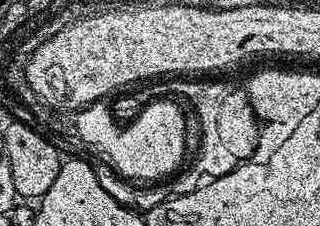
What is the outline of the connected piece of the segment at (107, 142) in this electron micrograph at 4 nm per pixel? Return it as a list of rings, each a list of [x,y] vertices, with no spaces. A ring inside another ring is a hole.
[[[167,97],[152,100],[123,126],[114,116],[112,106],[106,100],[97,100],[74,116],[75,129],[80,141],[95,151],[96,156],[108,161],[121,177],[141,183],[161,181],[182,168],[185,155],[187,125],[183,111],[176,103]]]

